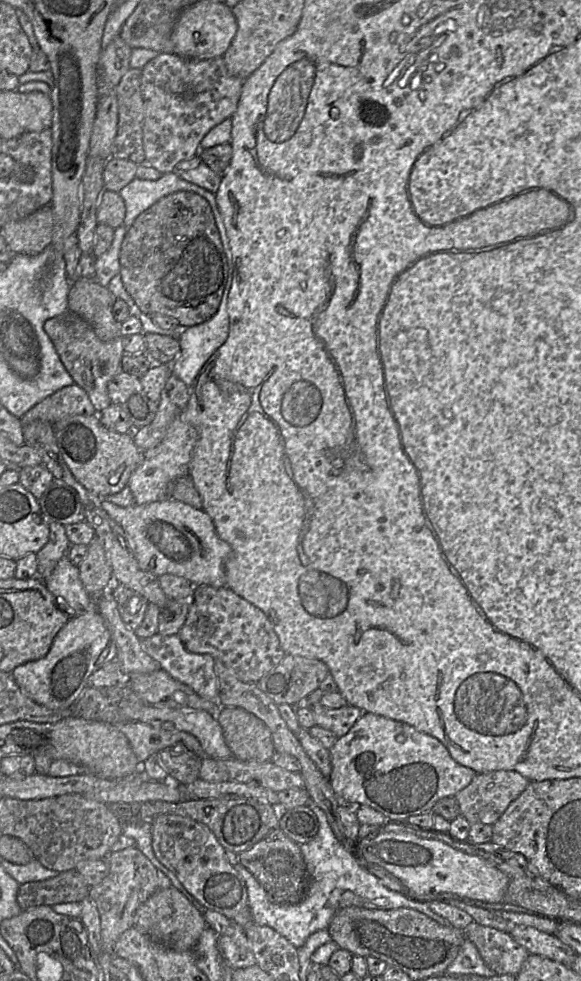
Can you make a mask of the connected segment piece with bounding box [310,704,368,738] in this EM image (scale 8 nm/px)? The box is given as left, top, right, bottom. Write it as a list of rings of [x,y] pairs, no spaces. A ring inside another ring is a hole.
[[[349,704],[338,709],[328,709],[321,705],[310,707],[316,725],[331,731],[338,738],[346,735],[363,713],[368,713]]]

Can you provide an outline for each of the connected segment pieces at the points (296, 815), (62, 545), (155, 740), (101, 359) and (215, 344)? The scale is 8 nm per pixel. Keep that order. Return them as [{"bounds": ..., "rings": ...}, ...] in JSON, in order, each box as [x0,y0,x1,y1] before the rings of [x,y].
[{"bounds":[278,805,319,844],"rings":[[[306,805],[294,807],[281,817],[278,828],[297,844],[313,840],[319,829],[315,813]]]},{"bounds":[37,522,71,580],"rings":[[[56,522],[49,523],[49,540],[37,553],[38,574],[42,580],[48,578],[57,563],[67,555],[71,543],[66,535],[65,526]]]},{"bounds":[114,721,205,765],"rings":[[[135,721],[114,726],[117,726],[127,737],[141,765],[150,755],[158,754],[161,750],[175,745],[184,746],[200,758],[205,756],[198,739],[188,732],[153,727],[150,724]]]},{"bounds":[44,310,124,413],"rings":[[[71,310],[48,319],[44,329],[53,342],[61,362],[74,383],[85,390],[96,413],[110,406],[112,403],[107,385],[116,375],[123,372],[121,366],[124,356],[123,337],[119,336],[110,341],[100,340],[90,324]]]},{"bounds":[172,269,231,387],"rings":[[[229,269],[229,277],[228,281],[225,286],[225,290],[218,308],[218,311],[216,314],[211,317],[209,320],[198,324],[196,326],[188,327],[185,329],[185,331],[180,335],[179,337],[179,344],[180,344],[180,353],[176,357],[176,359],[172,363],[172,373],[174,373],[180,380],[182,380],[188,387],[191,387],[196,377],[198,376],[200,370],[206,363],[206,361],[211,357],[211,355],[220,347],[222,346],[229,335],[229,316],[227,313],[227,303],[228,303],[228,296],[230,293],[231,288],[231,274]]]}]

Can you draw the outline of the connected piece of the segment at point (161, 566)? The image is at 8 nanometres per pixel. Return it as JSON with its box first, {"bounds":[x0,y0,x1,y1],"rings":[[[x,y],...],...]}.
{"bounds":[101,498,231,588],"rings":[[[171,498],[128,507],[120,507],[102,499],[101,506],[125,531],[140,569],[156,577],[164,574],[180,576],[195,586],[208,585],[215,588],[226,586],[224,563],[231,553],[231,547],[218,537],[211,517],[203,509],[195,509]]]}

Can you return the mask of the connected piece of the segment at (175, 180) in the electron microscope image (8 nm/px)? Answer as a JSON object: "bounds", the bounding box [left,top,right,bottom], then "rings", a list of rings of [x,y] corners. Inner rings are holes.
{"bounds":[119,172,230,259],"rings":[[[174,172],[163,174],[158,180],[143,180],[136,177],[119,192],[126,207],[124,226],[129,228],[141,213],[163,197],[178,191],[194,192],[207,200],[212,208],[225,254],[230,259],[229,241],[216,203],[215,194],[196,184],[183,180]]]}

